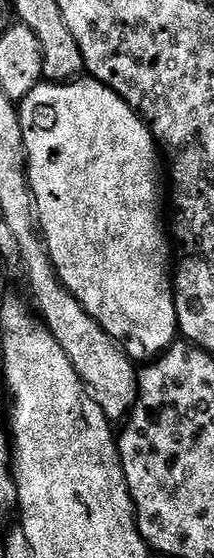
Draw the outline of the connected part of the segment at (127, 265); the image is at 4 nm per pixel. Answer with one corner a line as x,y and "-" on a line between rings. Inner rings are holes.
81,77
71,83
50,83
41,81
36,88
19,100
20,124
24,138
24,152
28,154
28,184
36,206
36,221
42,234
48,256
62,285
80,302
82,309
102,325
109,337
124,350
133,364
143,365
158,355
164,354
178,339
176,326
176,300
174,279
170,274
170,243
166,238
166,223
160,220
160,175
162,179
162,155
156,146
156,139
140,114
118,93
111,91
105,83
91,77

